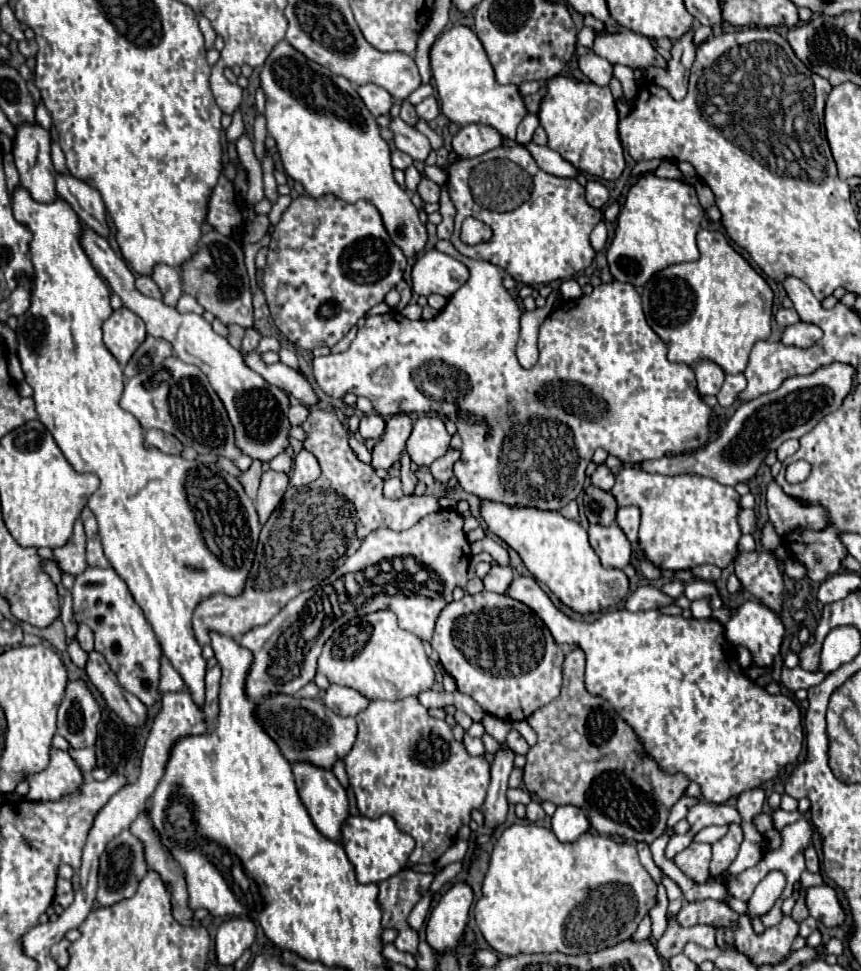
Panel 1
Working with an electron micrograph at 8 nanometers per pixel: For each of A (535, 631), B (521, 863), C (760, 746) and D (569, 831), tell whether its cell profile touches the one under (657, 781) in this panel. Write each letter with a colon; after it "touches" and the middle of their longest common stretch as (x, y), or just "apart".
A: touches (560, 688)
B: touches (611, 836)
C: touches (623, 720)
D: touches (580, 808)

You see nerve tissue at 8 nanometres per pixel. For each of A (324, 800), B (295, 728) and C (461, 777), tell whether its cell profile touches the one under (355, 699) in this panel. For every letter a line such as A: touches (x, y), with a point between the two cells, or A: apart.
A: apart
B: touches (333, 710)
C: touches (361, 710)

